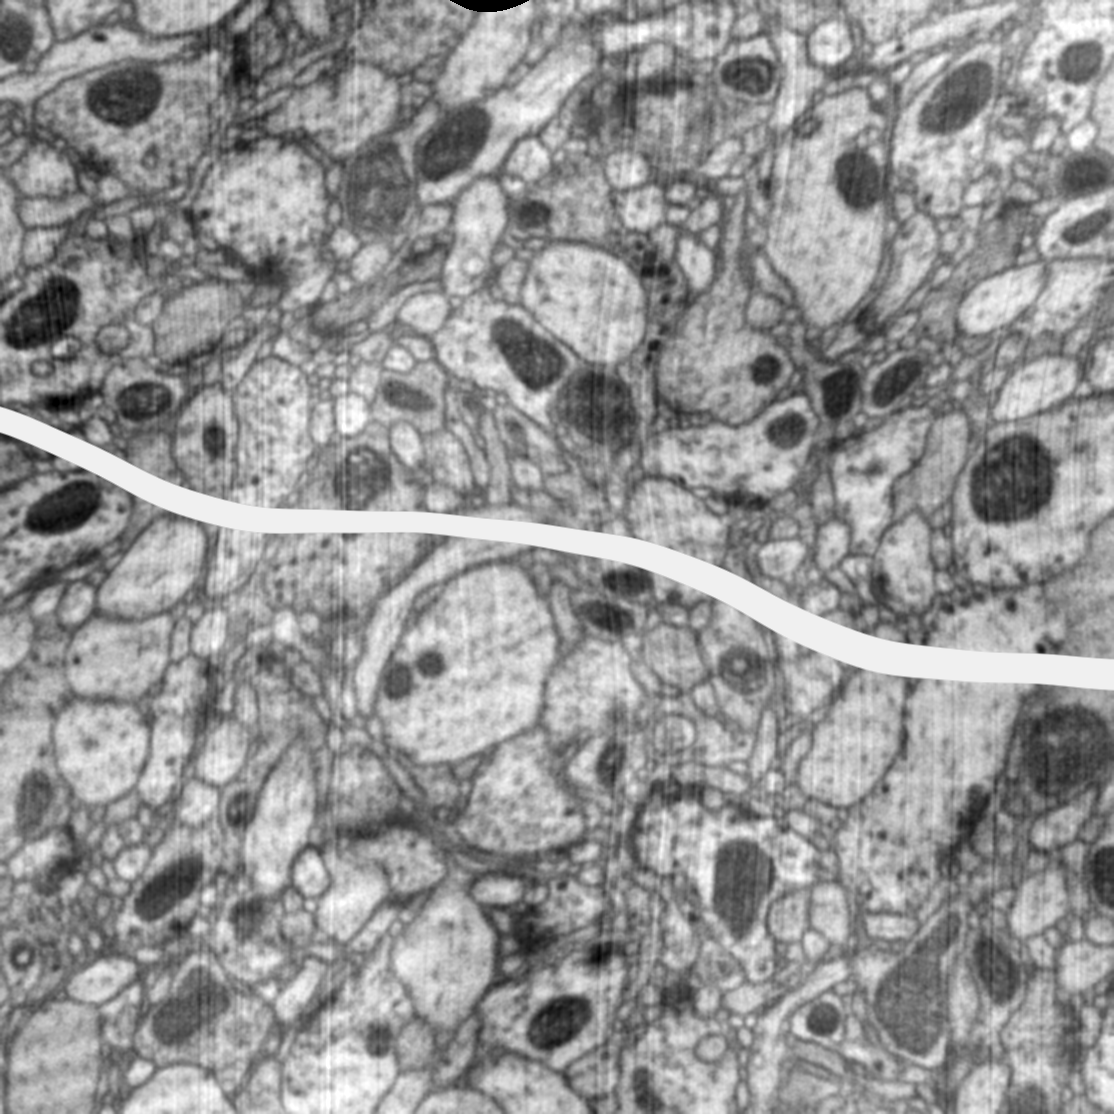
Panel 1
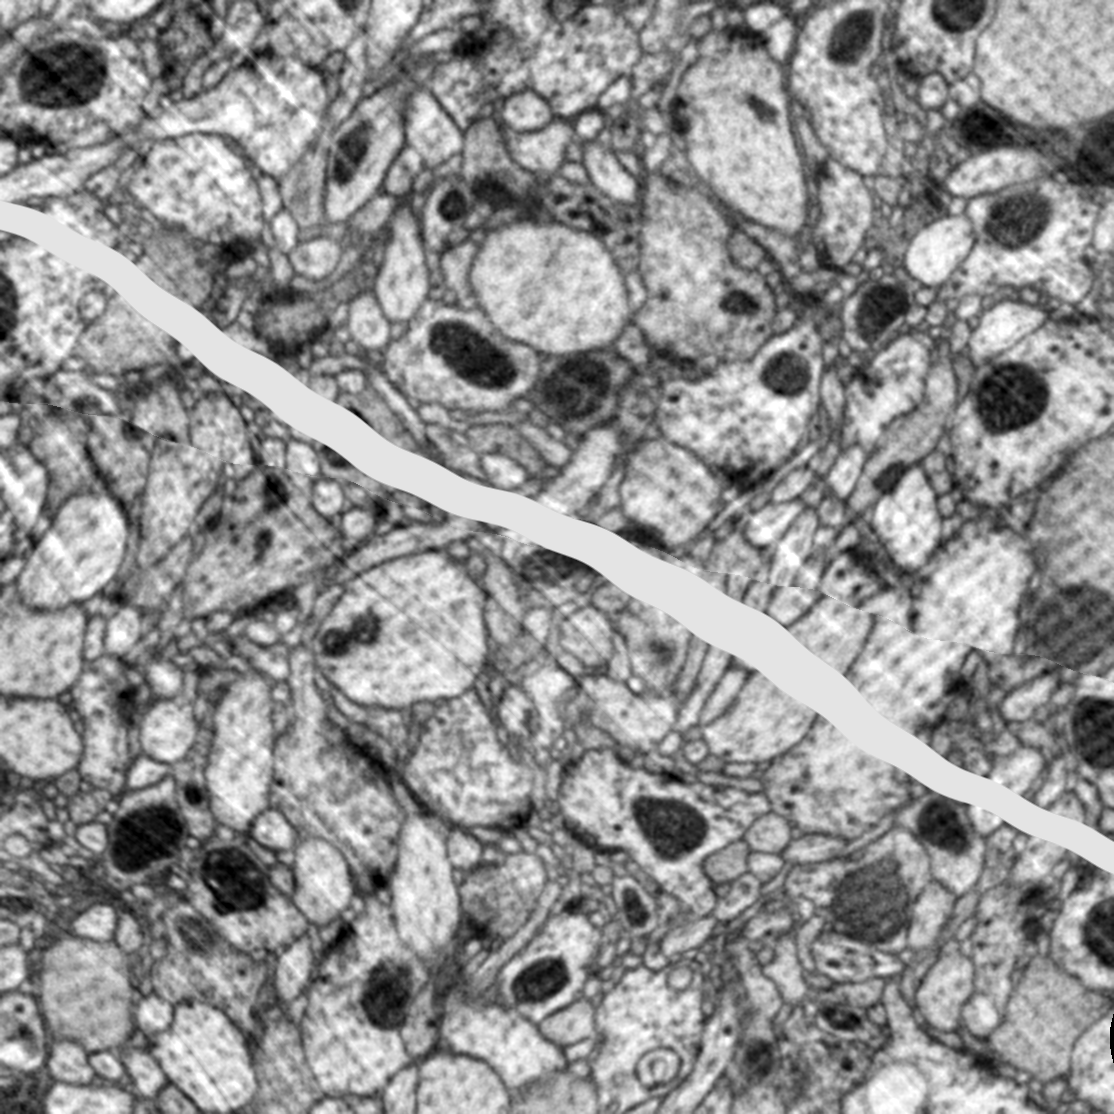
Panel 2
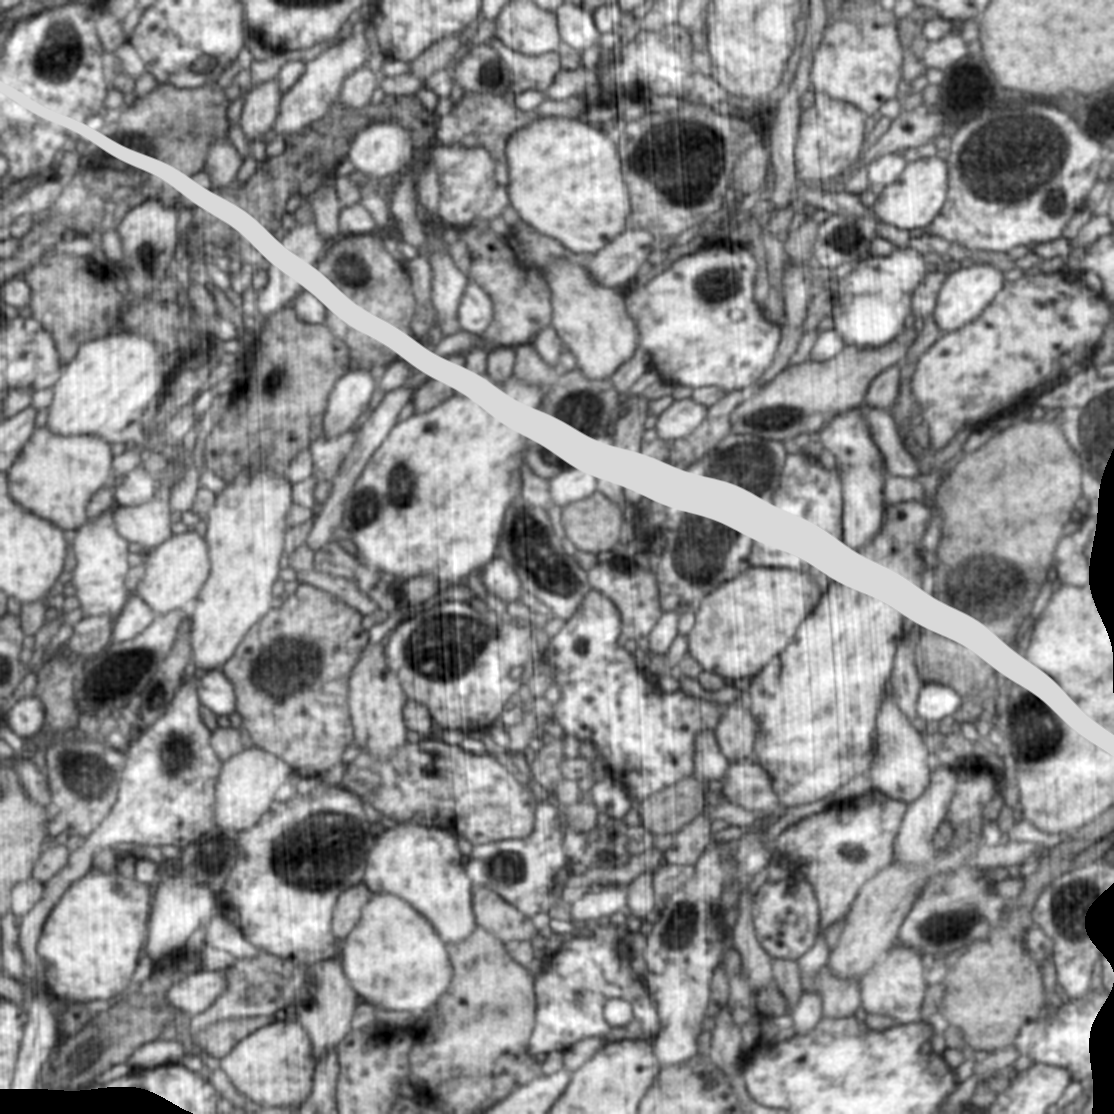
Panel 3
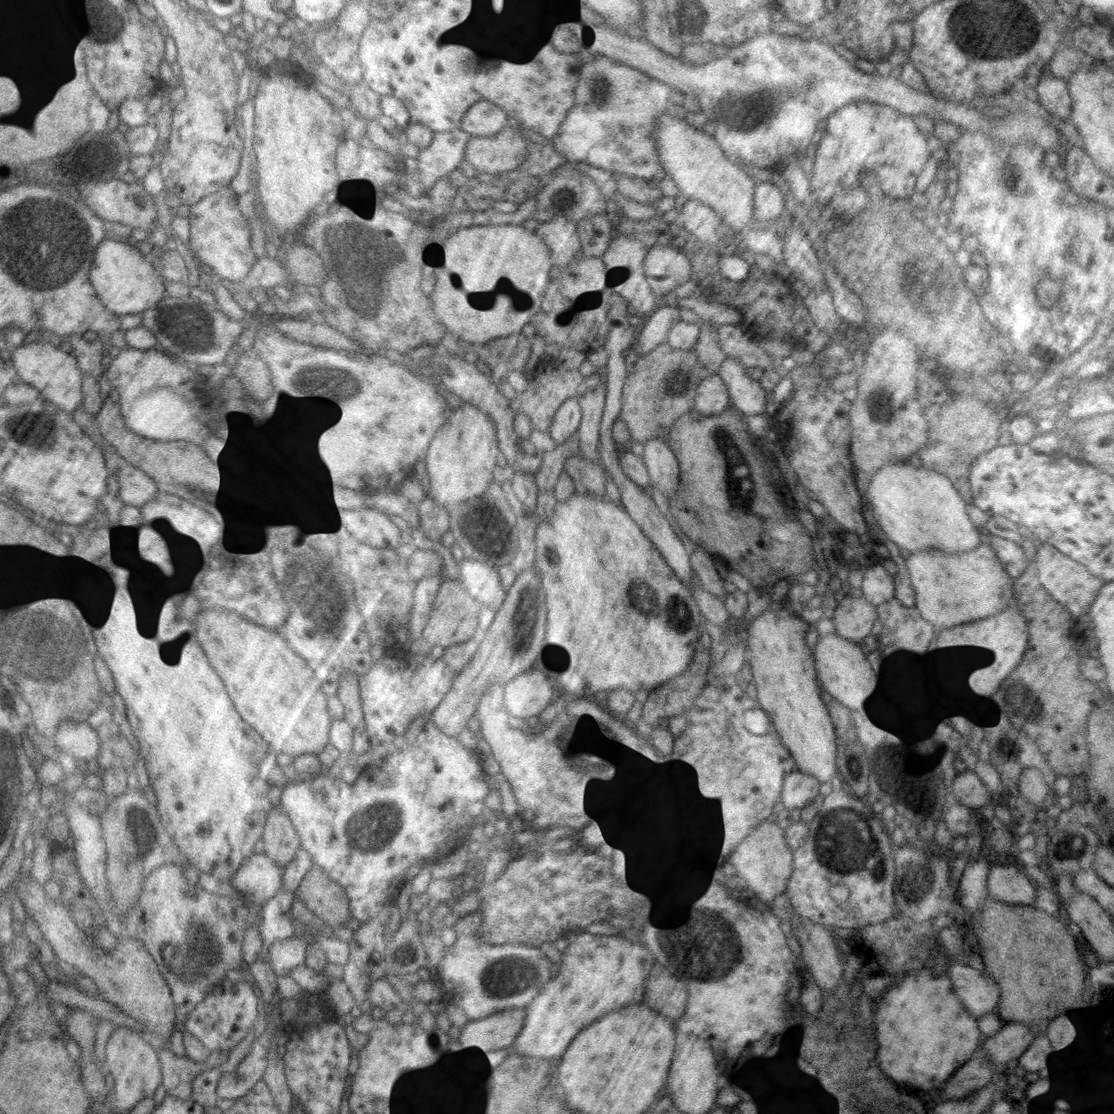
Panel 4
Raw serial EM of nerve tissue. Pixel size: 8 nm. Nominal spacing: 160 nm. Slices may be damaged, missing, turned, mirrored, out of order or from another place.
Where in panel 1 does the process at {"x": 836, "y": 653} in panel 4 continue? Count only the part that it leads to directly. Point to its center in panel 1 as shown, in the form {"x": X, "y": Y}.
{"x": 225, "y": 753}

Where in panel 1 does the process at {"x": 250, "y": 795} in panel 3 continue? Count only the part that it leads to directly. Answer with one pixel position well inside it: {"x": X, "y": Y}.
{"x": 354, "y": 893}

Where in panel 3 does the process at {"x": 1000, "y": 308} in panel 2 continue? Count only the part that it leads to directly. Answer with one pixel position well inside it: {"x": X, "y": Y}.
{"x": 967, "y": 292}

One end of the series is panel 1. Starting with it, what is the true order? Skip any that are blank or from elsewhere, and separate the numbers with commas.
1, 2, 4, 3

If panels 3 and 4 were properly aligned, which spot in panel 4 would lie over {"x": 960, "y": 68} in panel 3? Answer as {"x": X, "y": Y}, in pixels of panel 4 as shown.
{"x": 112, "y": 154}

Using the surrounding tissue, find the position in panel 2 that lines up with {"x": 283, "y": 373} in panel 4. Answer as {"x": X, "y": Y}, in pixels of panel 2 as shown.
{"x": 811, "y": 363}

